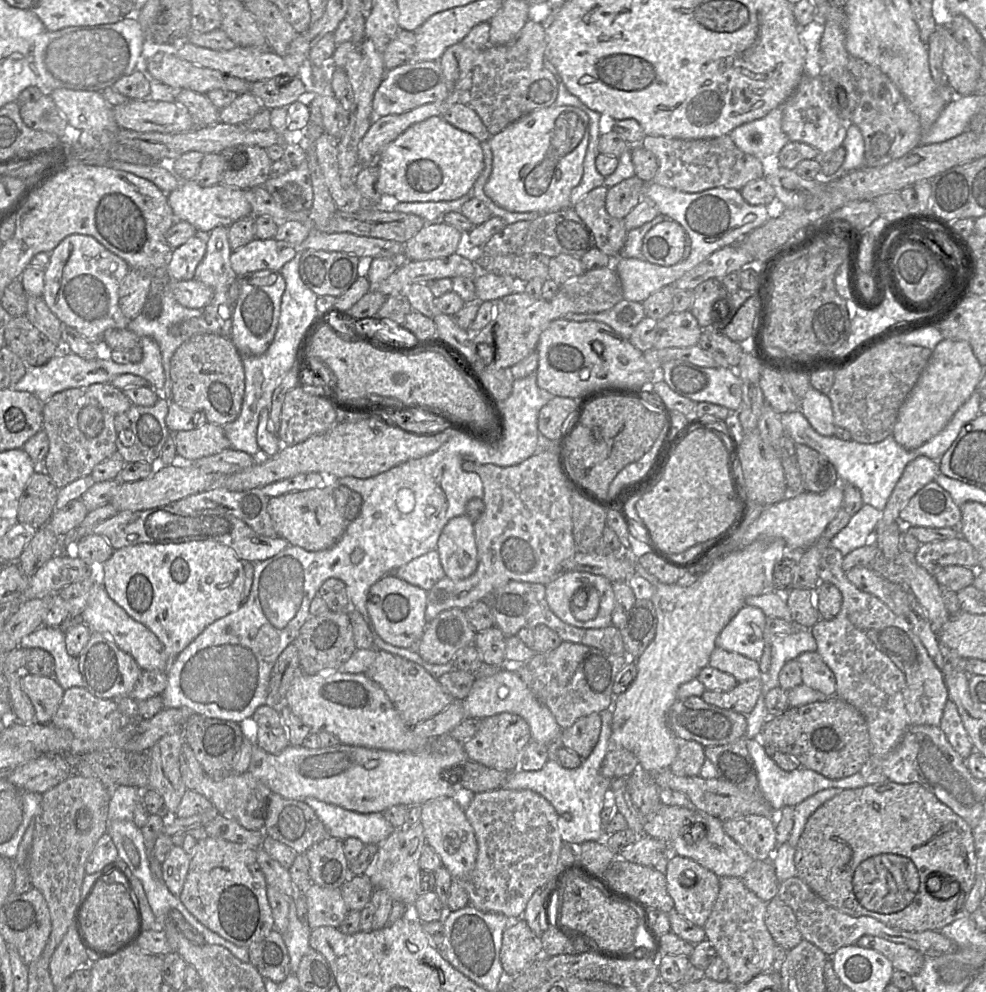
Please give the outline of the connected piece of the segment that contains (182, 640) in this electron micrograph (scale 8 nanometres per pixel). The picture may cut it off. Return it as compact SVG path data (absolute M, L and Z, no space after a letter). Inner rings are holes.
M217 542L128 546L115 550L98 570L99 581L111 599L159 638L170 660L210 624L243 604L244 562L232 548Z

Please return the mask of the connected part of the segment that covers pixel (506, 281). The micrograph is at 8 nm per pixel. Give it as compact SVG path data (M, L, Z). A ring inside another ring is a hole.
M474 263L474 268L477 271L477 277L473 280L473 283L475 285L476 298L479 301L497 301L515 292L525 292L525 282L521 280L489 273L481 269L476 263Z

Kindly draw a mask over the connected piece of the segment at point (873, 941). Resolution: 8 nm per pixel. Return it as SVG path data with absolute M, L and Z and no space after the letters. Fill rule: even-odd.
M866 935L857 940L856 945L882 953L890 960L895 970L904 971L910 976L917 975L924 965L925 956L905 944Z

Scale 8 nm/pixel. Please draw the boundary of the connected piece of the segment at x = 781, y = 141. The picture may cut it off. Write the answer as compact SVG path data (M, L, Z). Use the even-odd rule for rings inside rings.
M781 105L763 118L736 127L729 135L741 151L759 160L769 155L778 155L789 142L782 130L782 114Z

